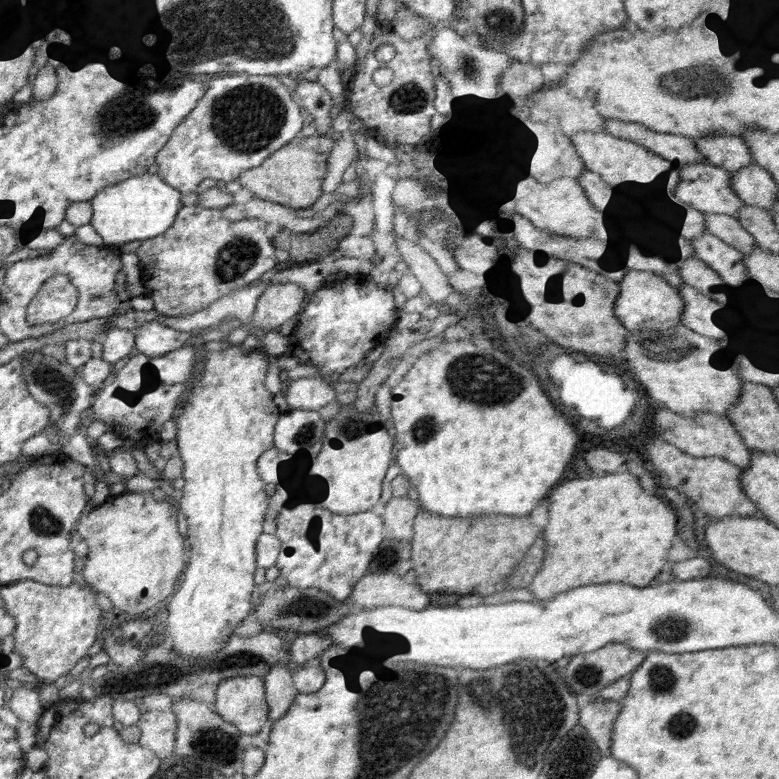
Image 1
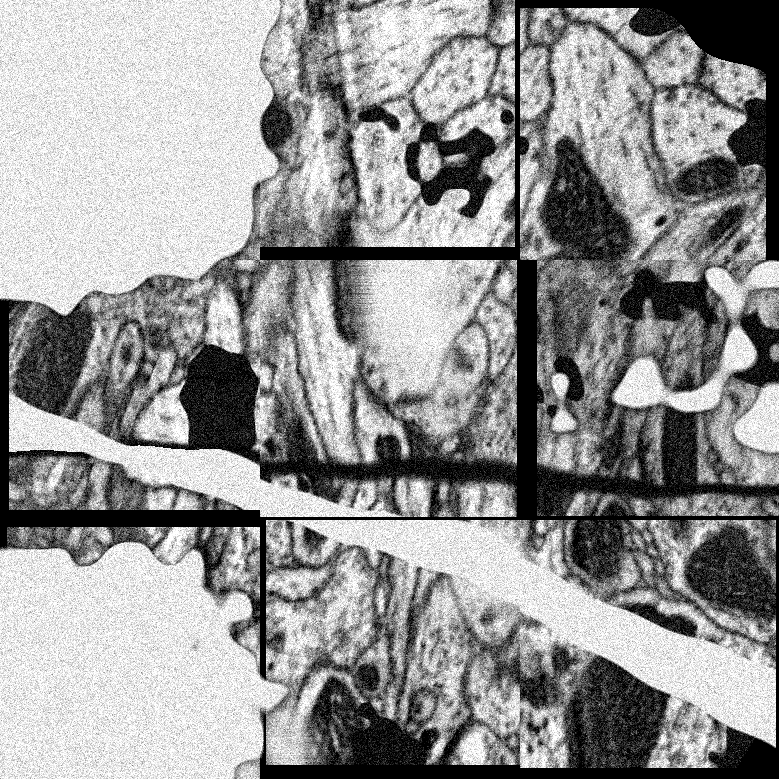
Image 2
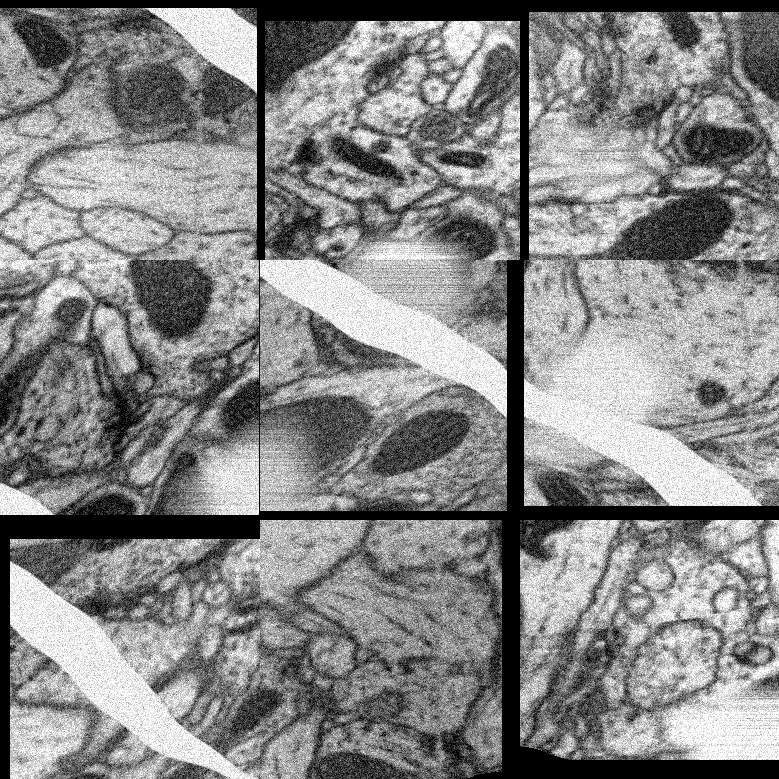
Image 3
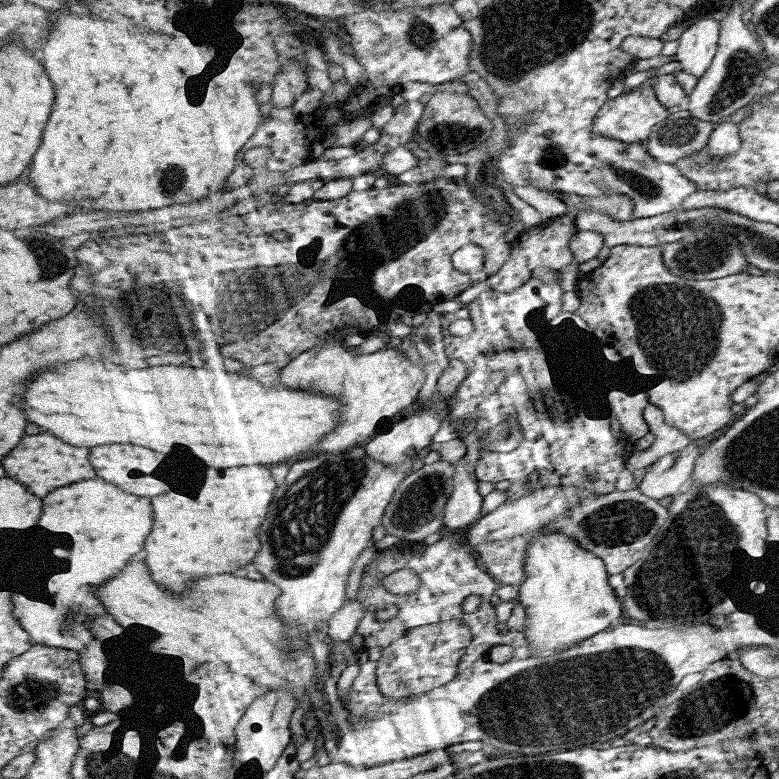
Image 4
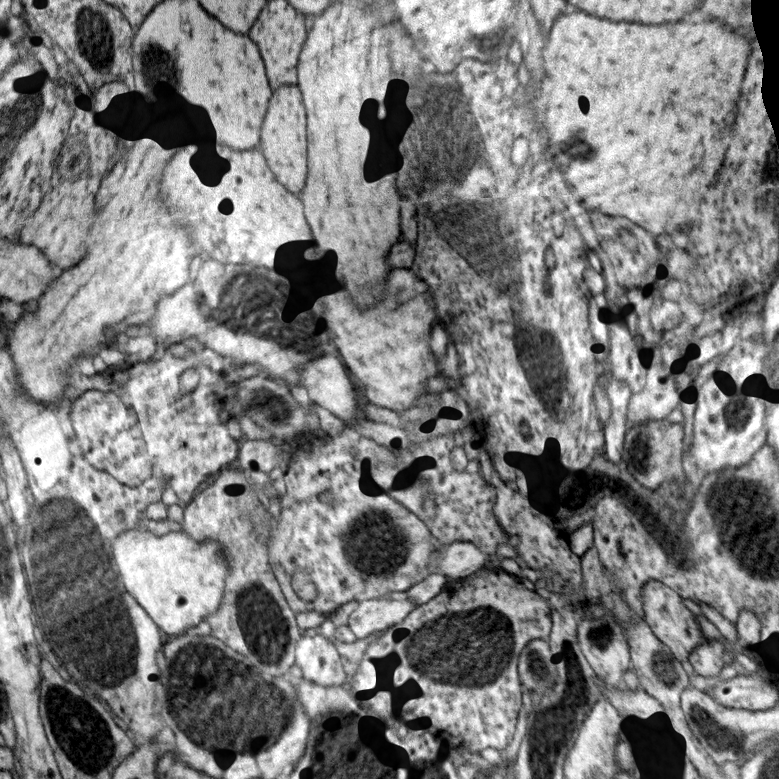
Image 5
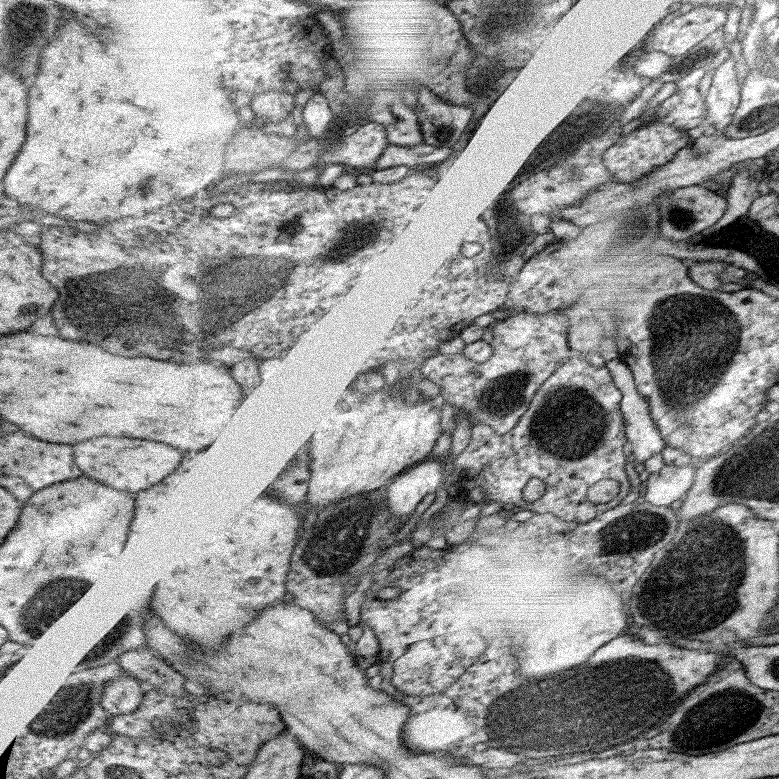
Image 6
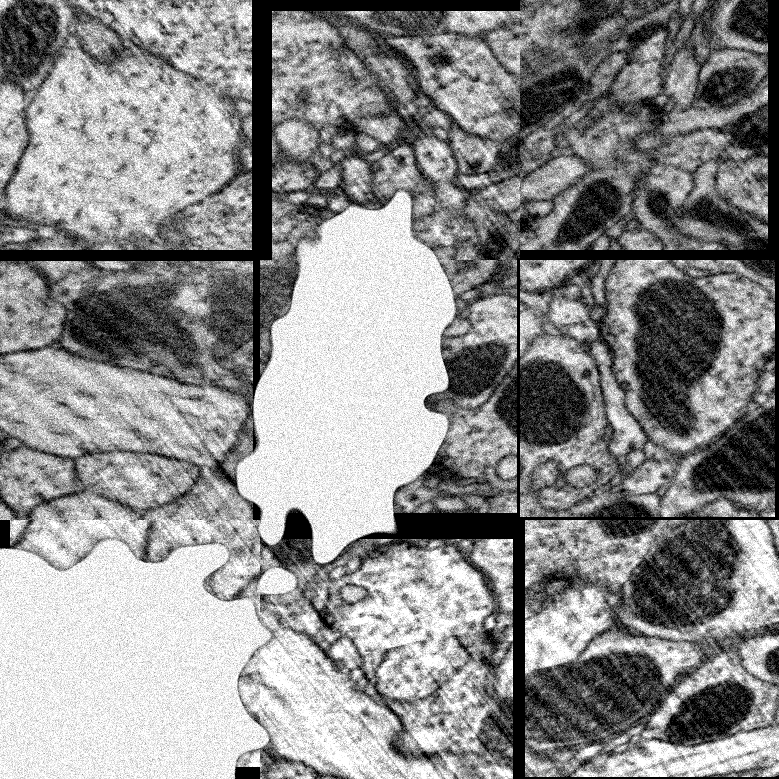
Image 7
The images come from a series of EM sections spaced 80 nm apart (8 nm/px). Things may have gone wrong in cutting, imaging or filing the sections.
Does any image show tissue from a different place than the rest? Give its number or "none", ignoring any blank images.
1

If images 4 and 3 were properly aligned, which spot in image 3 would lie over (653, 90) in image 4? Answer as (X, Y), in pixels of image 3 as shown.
(414, 87)

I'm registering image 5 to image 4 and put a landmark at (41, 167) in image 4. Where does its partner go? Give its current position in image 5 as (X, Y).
(594, 24)

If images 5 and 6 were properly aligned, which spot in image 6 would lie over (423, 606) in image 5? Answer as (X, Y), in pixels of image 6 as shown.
(639, 379)

